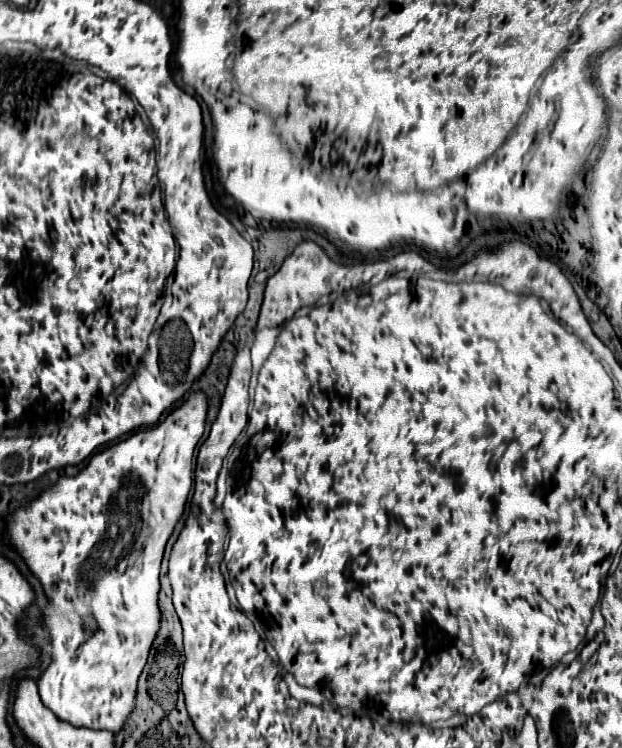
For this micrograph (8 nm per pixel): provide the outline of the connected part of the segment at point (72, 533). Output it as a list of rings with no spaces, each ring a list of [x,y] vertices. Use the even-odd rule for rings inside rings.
[[[195,392],[161,424],[97,452],[77,476],[61,476],[51,490],[7,518],[5,542],[19,550],[49,598],[43,622],[53,636],[53,660],[39,680],[41,702],[73,726],[117,732],[135,706],[137,678],[159,630],[159,566],[167,538],[179,522],[192,488],[191,460],[203,436],[205,414],[207,398],[203,392]],[[85,616],[93,616],[93,626],[85,626]]]

